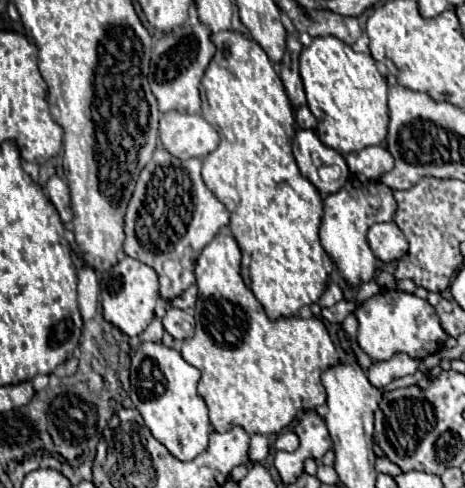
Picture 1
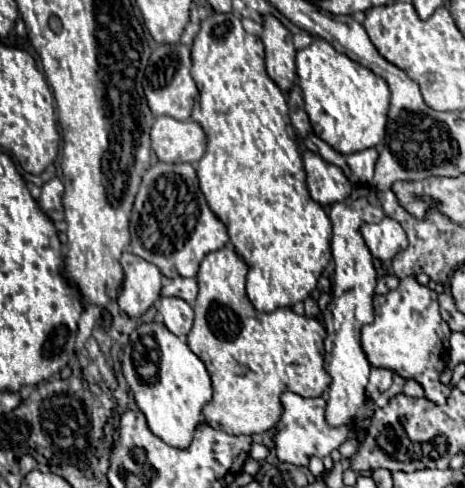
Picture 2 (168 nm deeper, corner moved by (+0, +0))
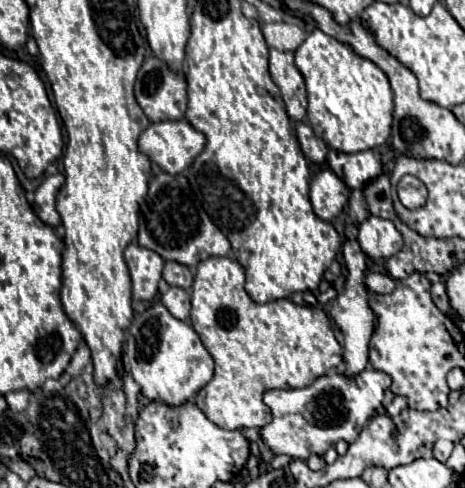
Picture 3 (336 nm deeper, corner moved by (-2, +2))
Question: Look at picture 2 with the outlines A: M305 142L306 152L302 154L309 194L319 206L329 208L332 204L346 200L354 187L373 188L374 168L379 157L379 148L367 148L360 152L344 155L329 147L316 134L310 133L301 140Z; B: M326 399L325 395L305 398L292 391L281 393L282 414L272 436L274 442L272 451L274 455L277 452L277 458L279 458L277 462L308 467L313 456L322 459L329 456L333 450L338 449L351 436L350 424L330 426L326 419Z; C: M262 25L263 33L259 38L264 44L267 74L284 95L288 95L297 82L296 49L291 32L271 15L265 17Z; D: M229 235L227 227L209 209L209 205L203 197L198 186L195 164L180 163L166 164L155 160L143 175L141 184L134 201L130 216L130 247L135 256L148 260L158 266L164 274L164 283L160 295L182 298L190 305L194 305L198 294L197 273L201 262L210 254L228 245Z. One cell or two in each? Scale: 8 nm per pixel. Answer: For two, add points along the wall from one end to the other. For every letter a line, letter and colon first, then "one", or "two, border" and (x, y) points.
A: two, border (307, 149), (314, 151), (322, 159), (334, 163), (353, 187)
B: one
C: one
D: two, border (195, 277), (177, 275), (165, 278)

